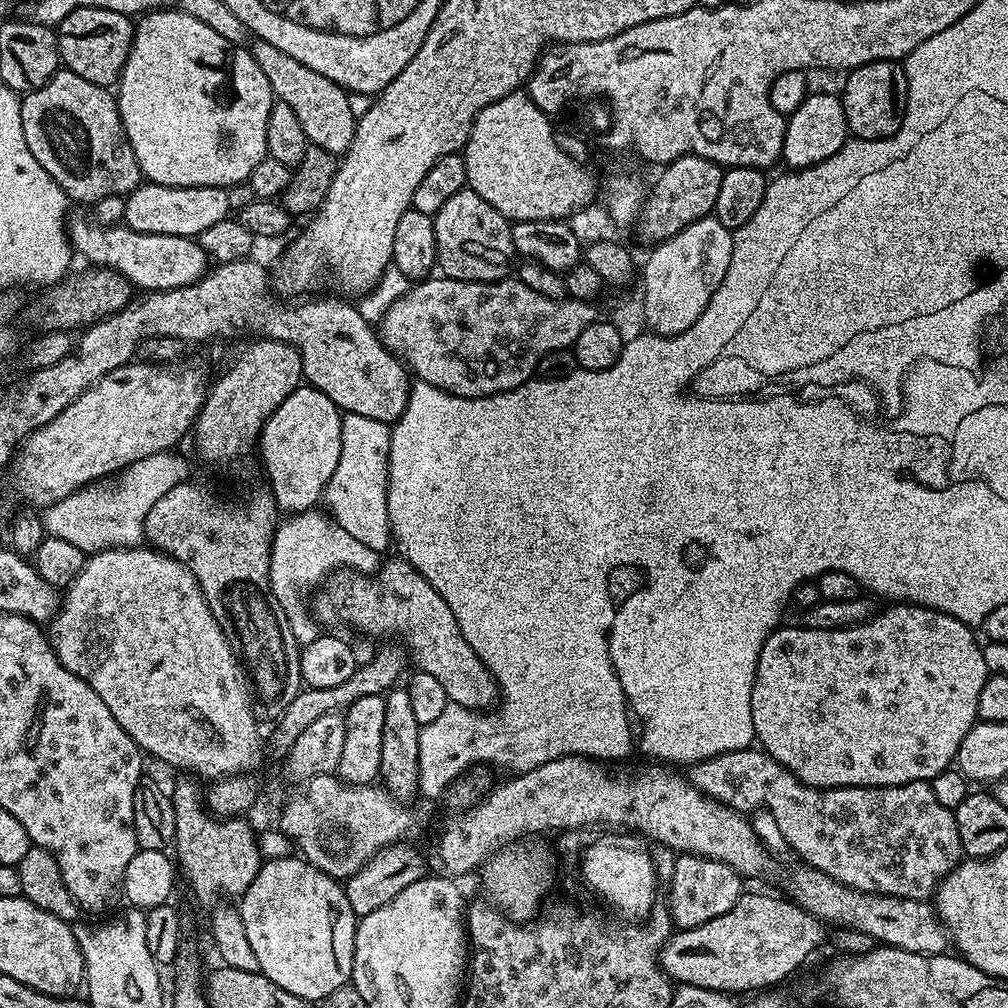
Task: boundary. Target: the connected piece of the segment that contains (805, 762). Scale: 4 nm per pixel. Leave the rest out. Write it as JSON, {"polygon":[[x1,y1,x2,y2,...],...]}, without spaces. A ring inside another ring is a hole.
{"polygon":[[896,602,888,606,885,612,877,611,871,620,865,620,852,628,814,630,803,626,795,627,781,626,771,632,758,658,756,685,752,691,752,717,755,739,764,743,761,744,763,751,811,788,889,788,919,780,931,782,938,774,953,767,962,738,966,738,973,724,977,723,978,694,982,694,982,686,986,686,990,675,981,641,976,641,976,636,972,633,975,631,969,625,933,608]]}

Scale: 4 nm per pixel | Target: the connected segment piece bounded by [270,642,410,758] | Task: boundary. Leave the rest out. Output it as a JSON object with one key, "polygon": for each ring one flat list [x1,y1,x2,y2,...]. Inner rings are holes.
{"polygon":[[381,643,377,647,374,658,371,658,370,662,356,667,354,674,350,674,350,678,346,678,346,682,342,682,342,686,301,687,300,693,294,698,294,702,290,702,290,706,286,706,286,710,275,721,274,727,276,729,272,732,272,744,270,740,271,755,273,752,280,758,287,757,288,751,294,746,294,742,298,742,298,734,302,734,302,730,308,729,316,719,331,712,347,710,354,702,358,702,358,698,384,696,388,689,399,681,396,679,403,674,404,667,409,667,410,664,409,653,403,647,400,647,401,649,395,648,392,644,395,643]]}

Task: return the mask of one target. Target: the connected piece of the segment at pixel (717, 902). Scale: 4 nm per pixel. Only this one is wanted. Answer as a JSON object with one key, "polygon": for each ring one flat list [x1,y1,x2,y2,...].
{"polygon":[[705,856,675,857,676,865,672,868,672,881,668,884,666,899,668,913,672,915,672,923,677,929,697,928,710,918,718,918,718,914,726,914,740,901,742,895,742,877,726,862,718,862]]}

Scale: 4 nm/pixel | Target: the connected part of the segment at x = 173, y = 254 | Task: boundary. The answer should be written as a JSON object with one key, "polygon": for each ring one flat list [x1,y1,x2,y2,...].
{"polygon":[[91,219,76,220,67,225,68,238,77,257,85,256,89,265,109,268,122,274,128,283,144,292,165,292,190,286,209,271,210,261,200,244,191,236,146,234,126,226,103,228]]}

